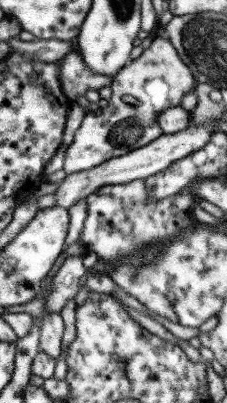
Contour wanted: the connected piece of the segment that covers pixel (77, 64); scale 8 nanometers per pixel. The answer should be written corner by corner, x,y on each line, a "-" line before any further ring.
76,52
67,53
55,64
57,64
57,78
59,78
62,94
72,102
87,90
97,91
110,86
112,76
93,74

